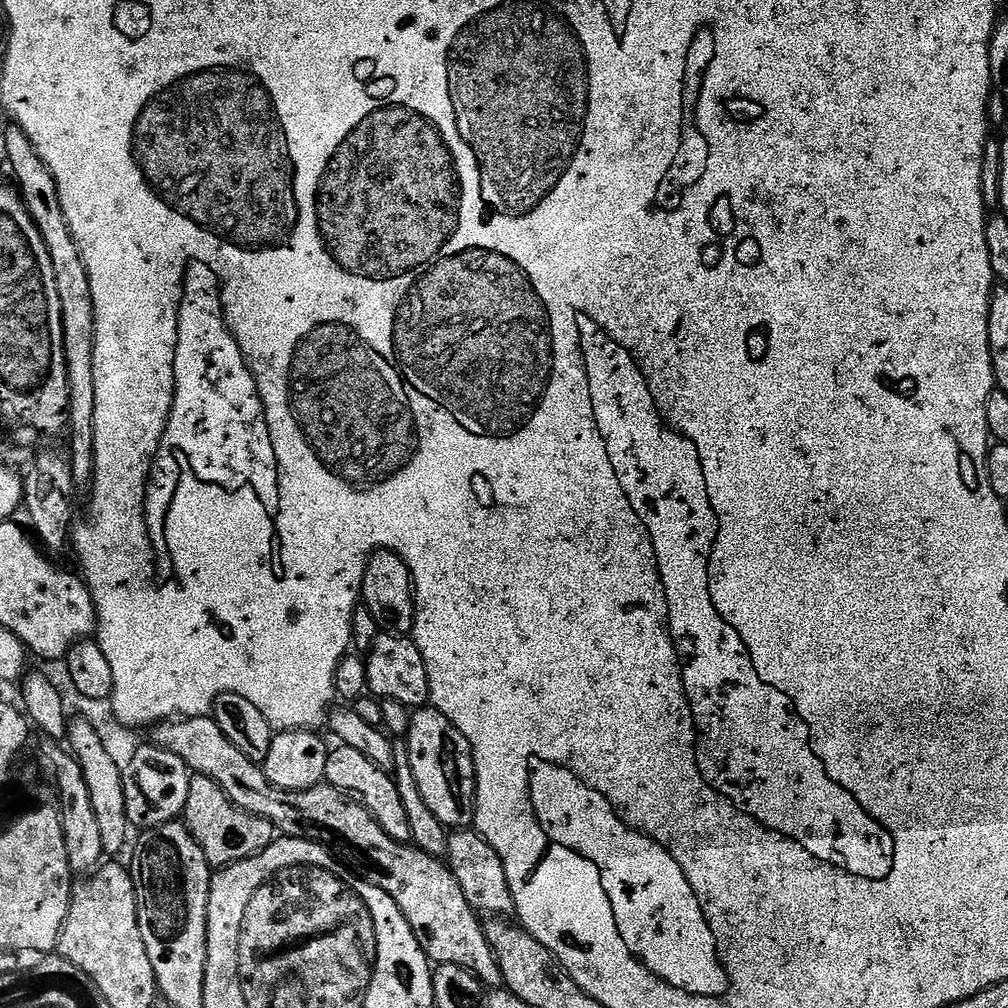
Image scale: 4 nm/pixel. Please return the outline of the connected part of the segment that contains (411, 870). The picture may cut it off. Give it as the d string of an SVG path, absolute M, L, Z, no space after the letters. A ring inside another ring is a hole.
M211 715L165 720L155 725L151 732L153 745L178 755L195 775L210 778L240 811L266 818L276 827L277 833L284 836L322 842L341 864L358 869L363 879L386 890L386 894L398 902L398 910L402 910L406 922L410 922L410 930L433 965L462 966L489 989L503 985L494 950L490 950L490 942L486 942L483 923L466 902L443 859L426 854L411 843L390 838L359 800L327 782L301 792L274 787L266 778L263 767L246 758L246 754L222 734Z

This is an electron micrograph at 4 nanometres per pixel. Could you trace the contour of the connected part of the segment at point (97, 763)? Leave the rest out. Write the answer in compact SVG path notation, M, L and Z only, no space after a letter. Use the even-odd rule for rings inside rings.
M76 718L69 723L66 744L71 755L76 757L78 766L82 766L82 774L86 774L86 790L90 790L90 806L94 806L94 815L98 827L100 827L104 855L108 858L119 857L116 855L127 846L128 832L130 833L126 814L126 794L122 790L121 770L106 754L99 734L95 732L88 720Z

